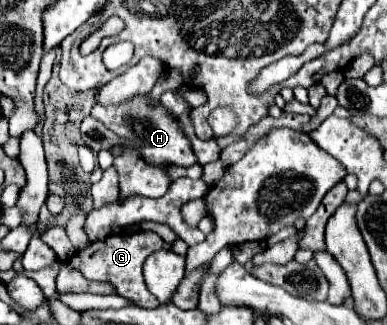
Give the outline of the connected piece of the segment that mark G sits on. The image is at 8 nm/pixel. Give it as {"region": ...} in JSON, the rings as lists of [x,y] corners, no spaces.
{"region":[[[156,232],[112,234],[100,242],[92,242],[86,250],[76,252],[68,260],[68,264],[72,268],[80,270],[88,280],[102,280],[102,282],[114,284],[118,296],[124,296],[142,308],[158,308],[160,302],[156,298],[152,298],[152,294],[146,288],[146,282],[142,278],[142,264],[154,250],[160,250],[162,246],[164,246],[164,240]]]}

